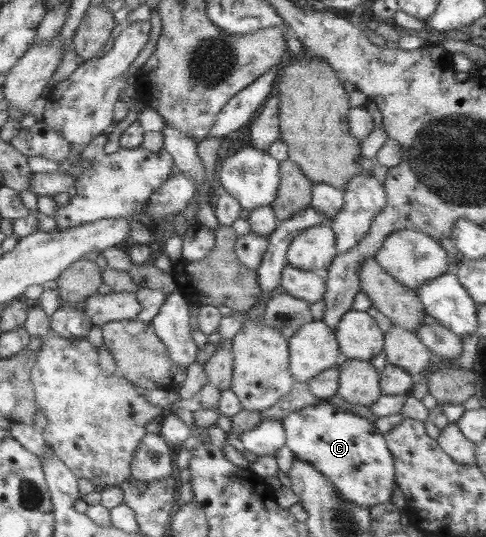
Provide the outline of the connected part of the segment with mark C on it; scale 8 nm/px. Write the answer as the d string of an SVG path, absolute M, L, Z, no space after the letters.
M324 401L289 414L282 420L287 432L285 444L294 459L314 465L350 503L372 507L392 500L397 470L385 435L366 418L336 408Z

